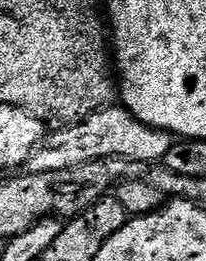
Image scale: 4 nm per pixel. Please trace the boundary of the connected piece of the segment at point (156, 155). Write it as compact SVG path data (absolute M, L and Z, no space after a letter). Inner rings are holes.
M118 105L98 110L73 126L55 128L46 135L38 150L34 150L25 163L26 173L53 172L61 168L73 168L77 164L96 162L102 158L125 158L142 162L162 162L169 152L173 135L137 120Z

